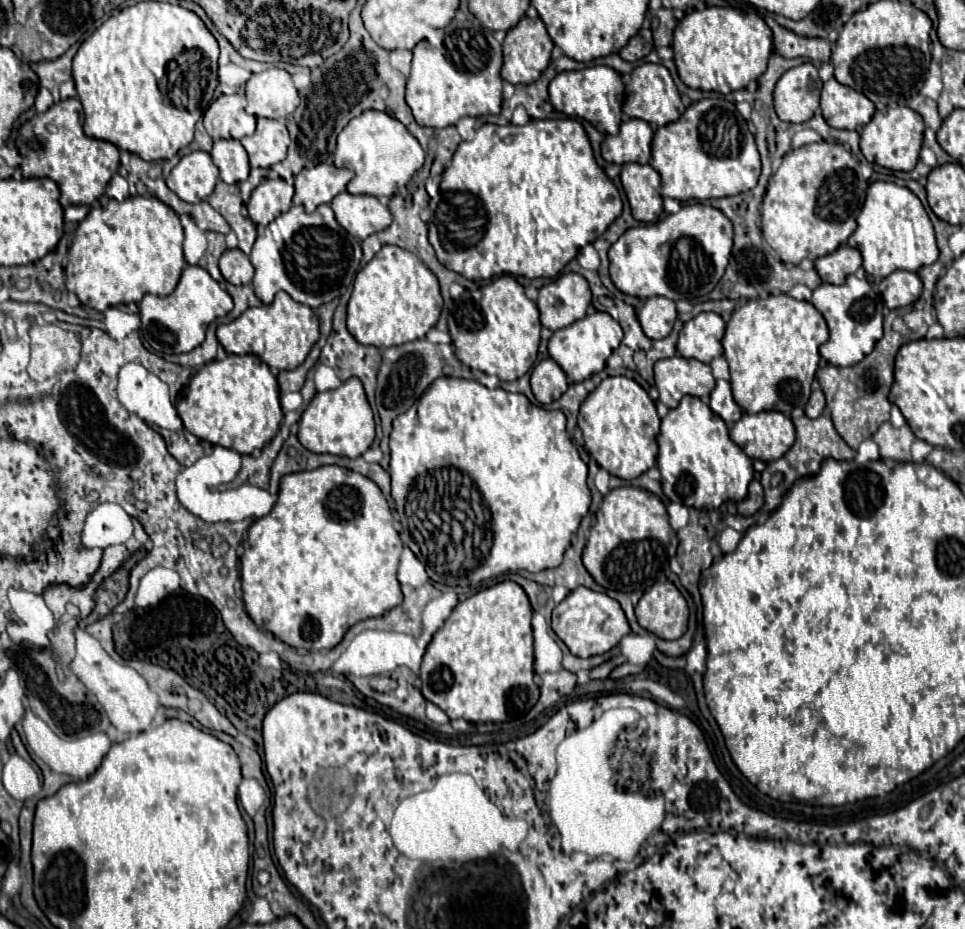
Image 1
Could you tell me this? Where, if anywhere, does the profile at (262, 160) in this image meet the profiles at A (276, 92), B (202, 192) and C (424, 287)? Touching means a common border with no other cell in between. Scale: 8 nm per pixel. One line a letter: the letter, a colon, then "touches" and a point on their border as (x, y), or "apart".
A: touches (271, 118)
B: apart
C: apart

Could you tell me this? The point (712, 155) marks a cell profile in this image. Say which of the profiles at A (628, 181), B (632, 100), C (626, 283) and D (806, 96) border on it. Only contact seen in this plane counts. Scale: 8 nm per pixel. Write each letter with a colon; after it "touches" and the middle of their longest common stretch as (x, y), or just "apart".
A: touches (659, 177)
B: touches (671, 121)
C: touches (695, 200)
D: apart

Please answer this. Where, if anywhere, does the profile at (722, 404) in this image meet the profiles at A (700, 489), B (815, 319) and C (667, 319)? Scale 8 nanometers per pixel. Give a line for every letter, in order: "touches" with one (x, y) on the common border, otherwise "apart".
A: touches (717, 415)
B: touches (733, 397)
C: apart

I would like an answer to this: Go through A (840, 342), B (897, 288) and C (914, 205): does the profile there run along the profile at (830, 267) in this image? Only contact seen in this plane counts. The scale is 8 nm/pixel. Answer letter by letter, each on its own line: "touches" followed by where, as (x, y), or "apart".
A: touches (840, 283)
B: apart
C: touches (859, 253)

